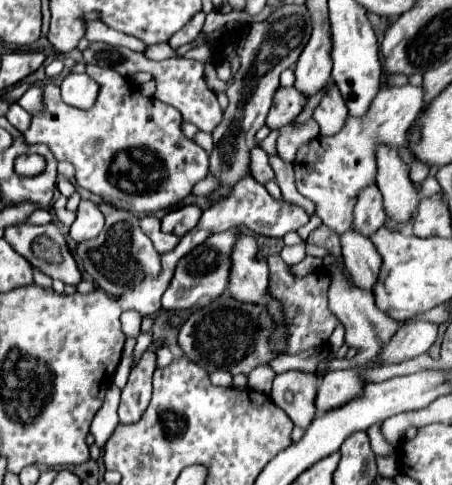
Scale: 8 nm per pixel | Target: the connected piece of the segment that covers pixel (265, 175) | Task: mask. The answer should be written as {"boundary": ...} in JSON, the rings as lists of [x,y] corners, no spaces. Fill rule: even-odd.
{"boundary":[[[258,146],[250,152],[250,169],[253,178],[262,185],[275,178],[267,153]]]}

